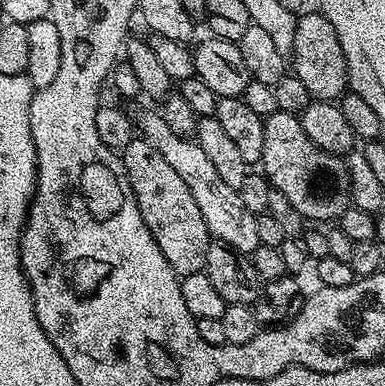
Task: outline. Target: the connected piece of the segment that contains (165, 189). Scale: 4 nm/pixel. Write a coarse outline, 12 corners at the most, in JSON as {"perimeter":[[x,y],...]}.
{"perimeter":[[154,145],[122,152],[138,213],[177,276],[213,243],[186,181]]}

